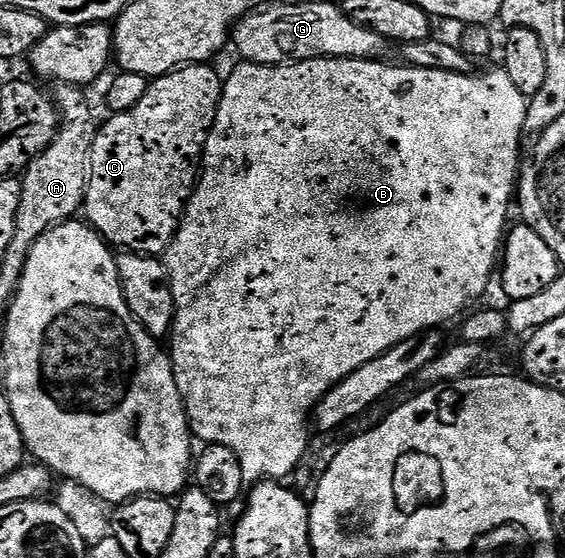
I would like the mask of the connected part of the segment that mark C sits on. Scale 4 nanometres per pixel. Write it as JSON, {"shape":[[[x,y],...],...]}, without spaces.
{"shape":[[[190,64],[173,70],[169,74],[163,74],[159,78],[152,79],[147,92],[143,96],[143,100],[139,100],[139,104],[135,104],[135,108],[131,108],[122,114],[113,114],[110,117],[110,122],[106,126],[104,123],[98,129],[97,138],[93,141],[93,151],[89,157],[89,185],[85,187],[83,214],[86,214],[84,217],[87,219],[88,225],[92,226],[106,242],[112,244],[114,247],[121,246],[117,248],[134,254],[161,256],[168,251],[169,245],[173,242],[173,237],[176,236],[177,228],[181,224],[181,215],[185,213],[185,203],[189,201],[189,197],[193,194],[193,187],[199,181],[199,167],[203,162],[205,145],[209,139],[213,121],[221,103],[223,78],[222,75],[217,75],[211,67],[212,65],[209,64]]]}

